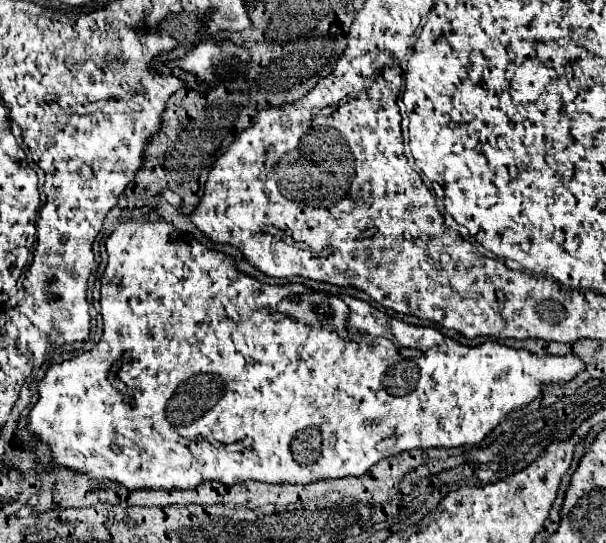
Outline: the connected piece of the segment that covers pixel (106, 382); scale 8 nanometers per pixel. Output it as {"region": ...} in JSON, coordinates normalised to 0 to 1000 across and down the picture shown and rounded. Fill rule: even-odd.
{"region":[[[215,405],[198,413],[175,442],[178,490],[168,508],[168,549],[165,575],[172,586],[172,615],[168,626],[149,645],[112,667],[86,670],[63,707],[66,737],[50,755],[46,792],[56,796],[69,814],[76,814],[86,829],[86,840],[96,855],[129,866],[152,884],[191,884],[205,891],[211,902],[228,899],[320,899],[337,884],[360,884],[366,891],[399,891],[406,884],[426,884],[442,891],[512,891],[535,880],[568,880],[568,877],[597,877],[614,855],[630,843],[660,836],[667,829],[683,825],[746,825],[766,818],[792,818],[815,785],[825,781],[845,755],[878,740],[894,726],[894,707],[921,703],[931,707],[944,700],[957,681],[964,681],[964,667],[947,652],[937,656],[884,656],[868,645],[851,645],[822,630],[799,630],[795,637],[762,637],[736,619],[729,619],[719,604],[680,600],[663,589],[653,589],[624,567],[611,564],[601,552],[587,552],[581,545],[568,545],[568,560],[578,567],[581,582],[571,593],[574,611],[594,611],[611,626],[584,630],[561,626],[554,611],[518,608],[508,597],[492,597],[479,582],[465,582],[442,564],[462,556],[459,527],[429,523],[426,516],[396,505],[386,494],[386,479],[370,471],[366,464],[343,460],[330,453],[330,446],[317,438],[304,438],[304,431],[290,431],[287,416],[277,409],[241,409],[241,405]],[[647,807],[647,818],[627,818],[630,810]]]}

